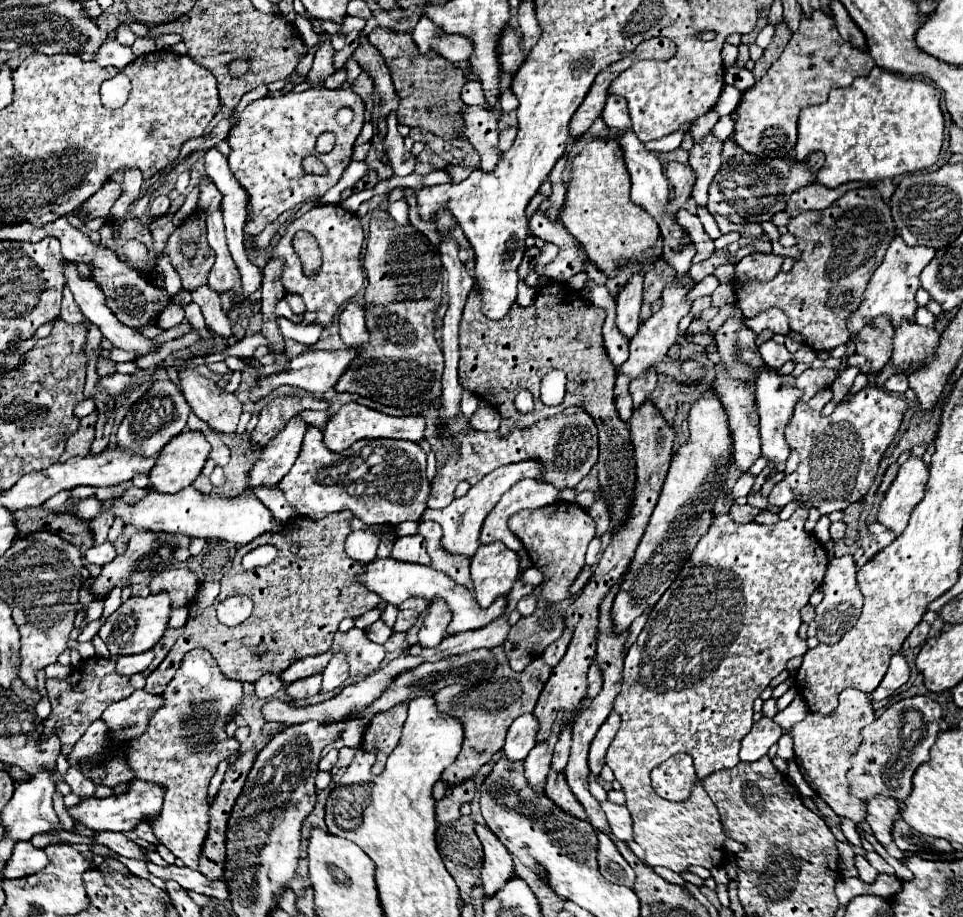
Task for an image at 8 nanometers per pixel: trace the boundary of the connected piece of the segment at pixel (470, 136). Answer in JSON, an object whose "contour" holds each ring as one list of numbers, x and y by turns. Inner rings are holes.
{"contour":[[468,107,464,111,464,133,462,137,470,141,470,145,480,153,482,171,492,171,502,157,498,151,498,117,482,107]]}

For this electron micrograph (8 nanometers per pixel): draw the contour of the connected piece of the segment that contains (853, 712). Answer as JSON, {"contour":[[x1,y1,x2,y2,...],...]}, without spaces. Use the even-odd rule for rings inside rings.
{"contour":[[848,687,838,695,838,707,832,713,828,713,828,715,808,713,806,719,792,725,788,731,788,735,794,741,796,763,800,767,800,773,808,781,808,785,816,791,818,797,822,797,836,811,836,815,848,817,856,825,860,825,860,821,864,821,866,809,864,809,864,801,860,801,860,799,856,801,848,793,846,771,850,767,852,751,856,751,856,747,860,745,860,729,870,725,874,719,876,719,876,715,870,705,868,693]]}

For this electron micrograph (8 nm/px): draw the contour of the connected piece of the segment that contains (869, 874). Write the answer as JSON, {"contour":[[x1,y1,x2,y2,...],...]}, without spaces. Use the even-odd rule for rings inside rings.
{"contour":[[856,855,854,857,854,865,858,869,858,877,864,881,864,883,874,883,876,877,878,877,878,871,862,857,862,855]]}

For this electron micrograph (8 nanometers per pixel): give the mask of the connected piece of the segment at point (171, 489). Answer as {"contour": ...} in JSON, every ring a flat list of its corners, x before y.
{"contour":[[182,431,160,451,150,471,150,487,160,493,176,493,200,475,210,453,202,431]]}

